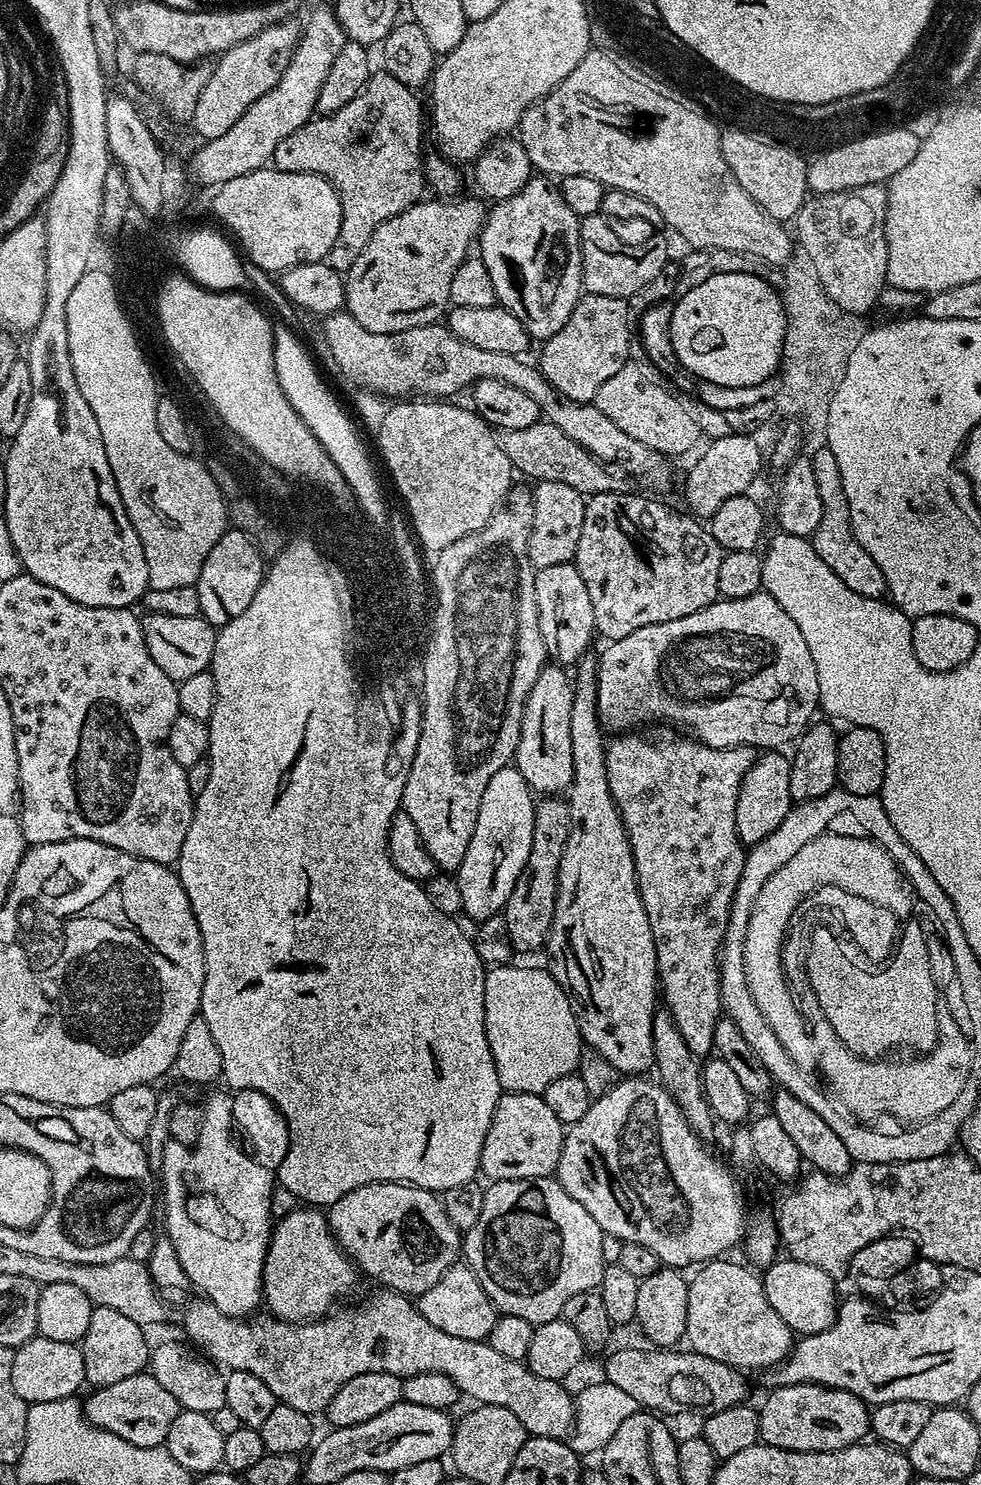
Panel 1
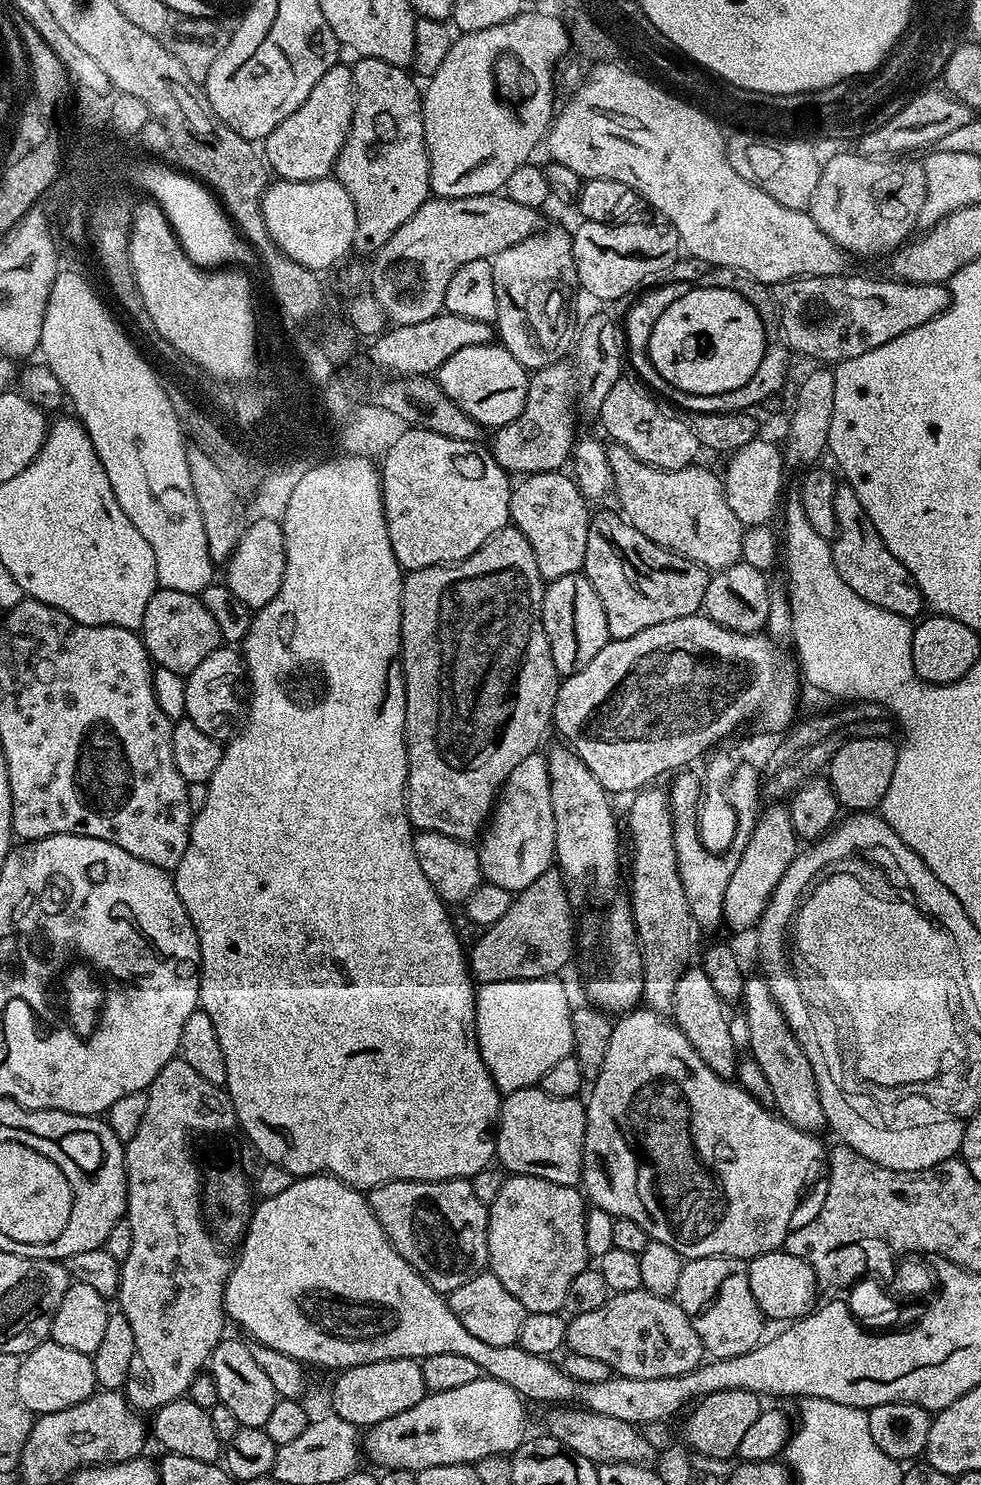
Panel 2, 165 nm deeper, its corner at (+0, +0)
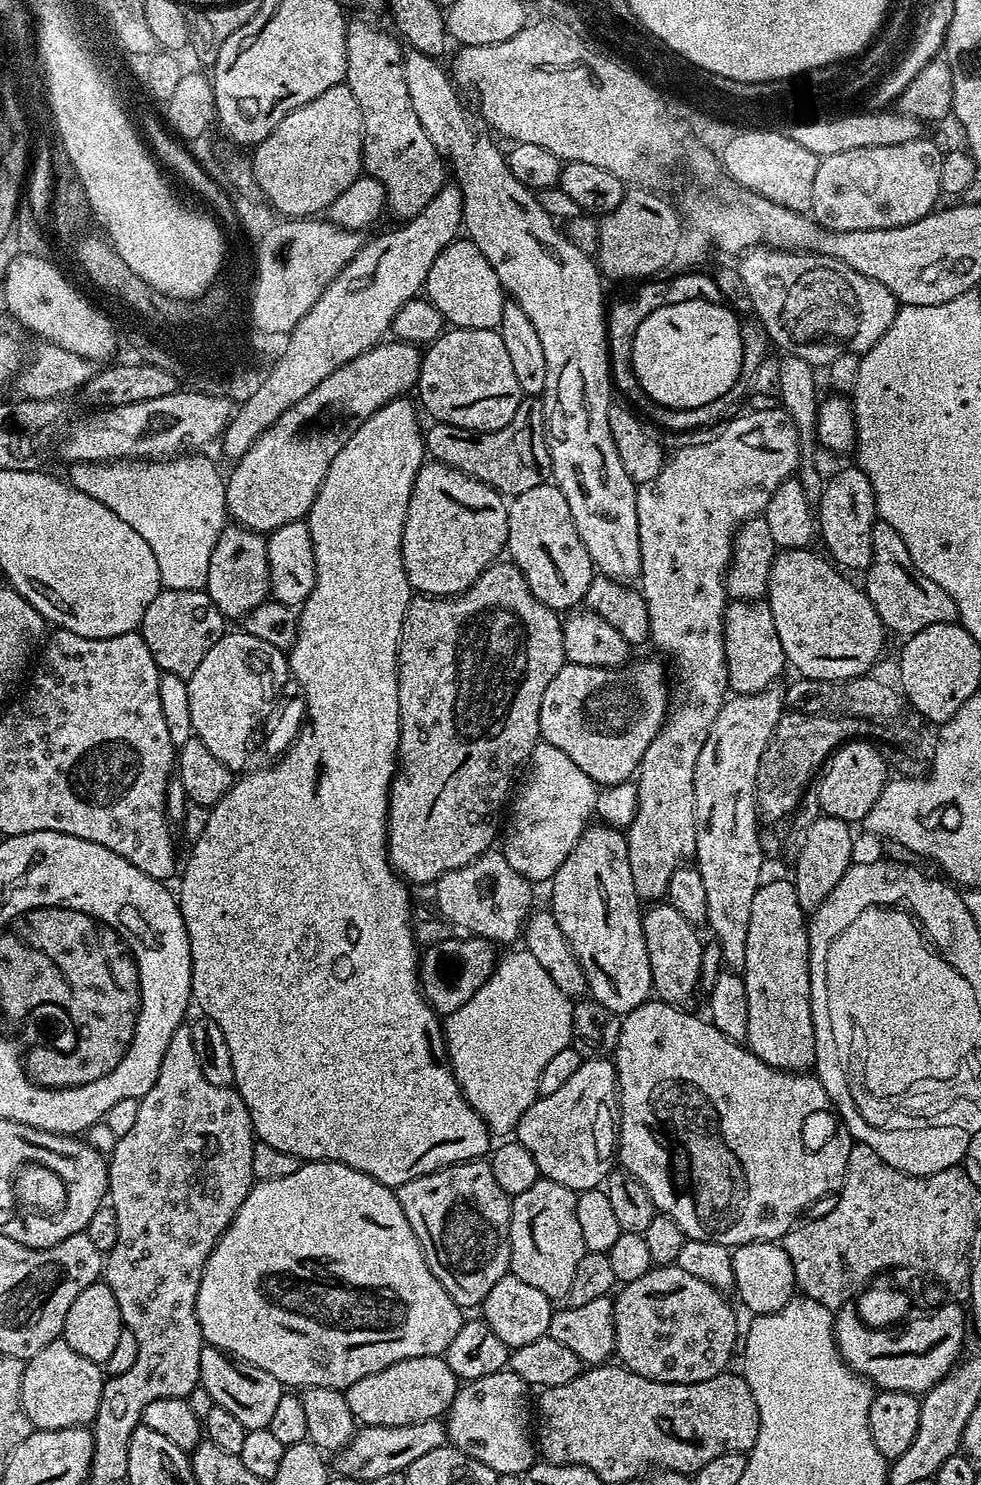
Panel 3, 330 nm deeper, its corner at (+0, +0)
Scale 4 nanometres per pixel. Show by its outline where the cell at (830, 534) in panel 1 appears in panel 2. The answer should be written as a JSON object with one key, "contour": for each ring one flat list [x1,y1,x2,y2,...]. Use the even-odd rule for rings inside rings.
{"contour":[[846,482,837,483,834,518,836,539,831,541,832,557,842,582,846,582,846,586,850,586,850,590,854,590,858,598,866,598,866,602,874,602,874,606,882,606,882,610,890,610,909,618,919,617,926,608,924,595,918,590,910,570,906,570,906,566,902,566,902,562,898,562,898,558,894,558,890,550,886,550,882,534,874,530,874,522,870,522,866,510,862,510,858,494,854,494,854,490]]}

